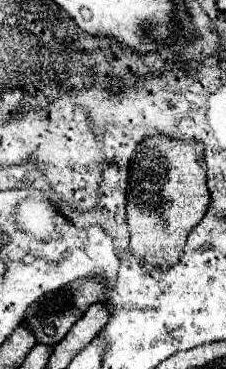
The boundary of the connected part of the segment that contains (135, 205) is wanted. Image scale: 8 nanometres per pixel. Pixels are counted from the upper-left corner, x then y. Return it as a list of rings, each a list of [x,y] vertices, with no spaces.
[[[163,133],[145,137],[137,145],[127,173],[127,223],[131,231],[131,251],[143,257],[145,265],[173,265],[173,261],[181,257],[189,229],[193,229],[205,215],[209,201],[203,143],[175,139]]]

